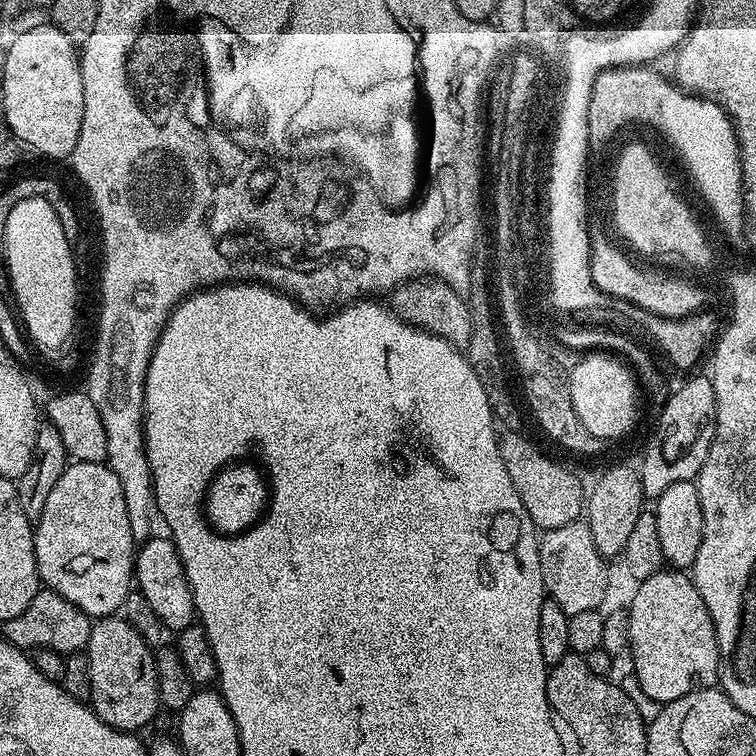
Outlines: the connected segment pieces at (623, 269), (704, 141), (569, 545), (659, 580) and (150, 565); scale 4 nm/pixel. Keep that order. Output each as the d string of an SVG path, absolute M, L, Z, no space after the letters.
M596 232L596 236L588 233L592 265L590 274L594 278L594 286L606 295L625 300L644 312L653 312L656 316L666 316L669 320L678 320L693 315L705 307L701 301L701 292L692 292L692 288L684 288L684 284L672 284L672 280L656 280L656 276L644 276L644 272L636 272L636 268L628 268L608 244L604 244L604 236Z
M651 66L607 68L594 78L594 90L590 90L590 110L586 110L588 144L608 140L624 120L652 120L652 124L660 124L666 136L672 136L672 140L680 144L680 153L688 160L688 168L696 172L704 196L712 199L716 212L720 212L724 228L728 228L728 232L739 231L739 184L744 180L740 173L740 141L723 108L713 100L684 91L673 81L656 74Z
M568 525L558 532L549 533L545 538L539 538L539 541L544 590L550 599L558 602L558 606L562 606L569 617L582 610L599 609L606 591L609 565L591 540L587 529L579 525Z
M680 570L655 572L638 586L638 594L627 613L632 668L642 689L650 698L656 699L663 706L694 690L711 688L717 683L720 674L720 647L716 641L716 627L691 575Z
M153 534L139 545L134 557L134 580L138 591L150 602L154 614L162 618L166 627L179 634L184 628L189 628L197 619L196 603L190 590L190 582L186 578L186 570L176 545L167 535Z

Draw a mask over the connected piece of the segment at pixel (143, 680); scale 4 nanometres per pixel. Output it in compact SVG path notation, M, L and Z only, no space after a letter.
M123 615L105 616L97 619L90 630L86 655L90 662L90 690L92 699L90 707L97 712L110 726L120 732L139 733L139 728L147 729L152 723L154 714L162 706L158 694L158 674L156 673L156 657L153 649L148 647L142 634L134 630L134 626L124 619Z

